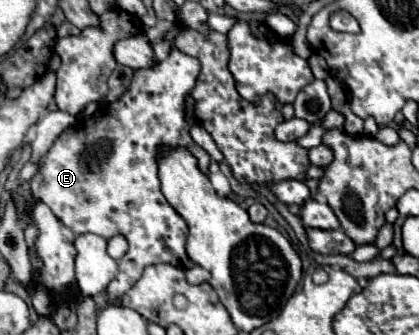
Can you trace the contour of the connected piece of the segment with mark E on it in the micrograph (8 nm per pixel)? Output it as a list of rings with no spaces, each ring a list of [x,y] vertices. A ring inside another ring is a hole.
[[[172,48],[170,56],[158,62],[154,68],[136,70],[132,86],[122,98],[100,106],[90,118],[76,122],[54,140],[50,150],[38,160],[38,174],[30,180],[30,192],[34,200],[44,202],[54,212],[54,216],[76,236],[92,232],[106,240],[110,240],[112,236],[124,236],[128,240],[128,252],[120,260],[118,274],[106,286],[106,298],[110,302],[120,300],[140,280],[146,266],[172,264],[182,270],[194,266],[194,262],[186,254],[186,222],[174,212],[174,208],[170,208],[170,204],[166,204],[166,198],[160,192],[158,164],[154,164],[154,152],[158,152],[158,144],[184,146],[194,152],[194,156],[198,158],[198,166],[204,174],[208,174],[210,156],[190,138],[190,126],[184,120],[184,100],[196,86],[198,74],[200,62],[180,52],[178,48]]]

